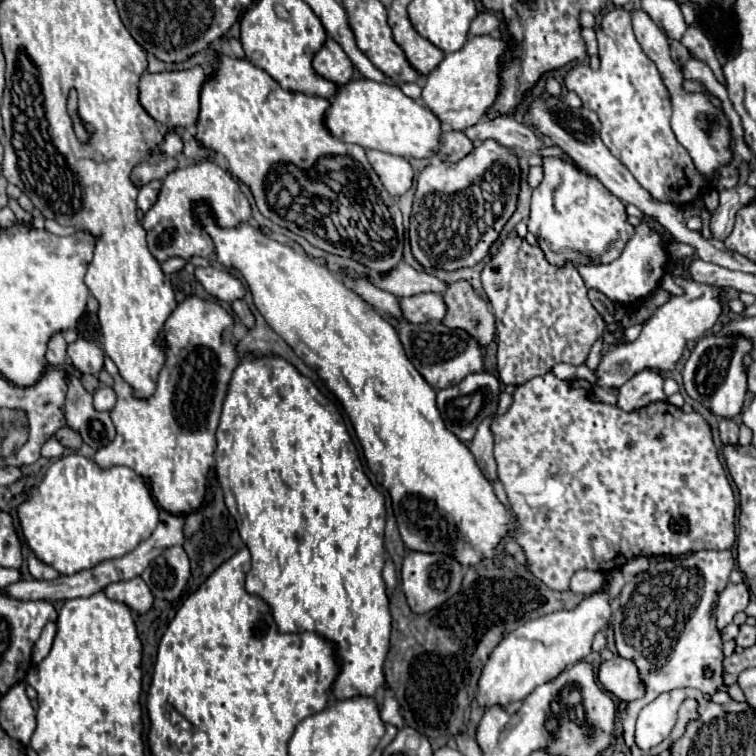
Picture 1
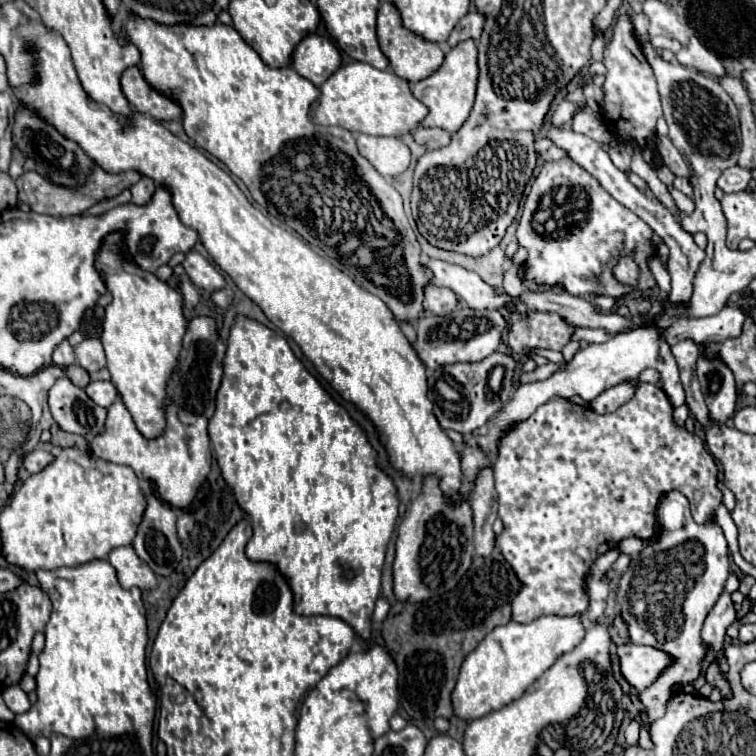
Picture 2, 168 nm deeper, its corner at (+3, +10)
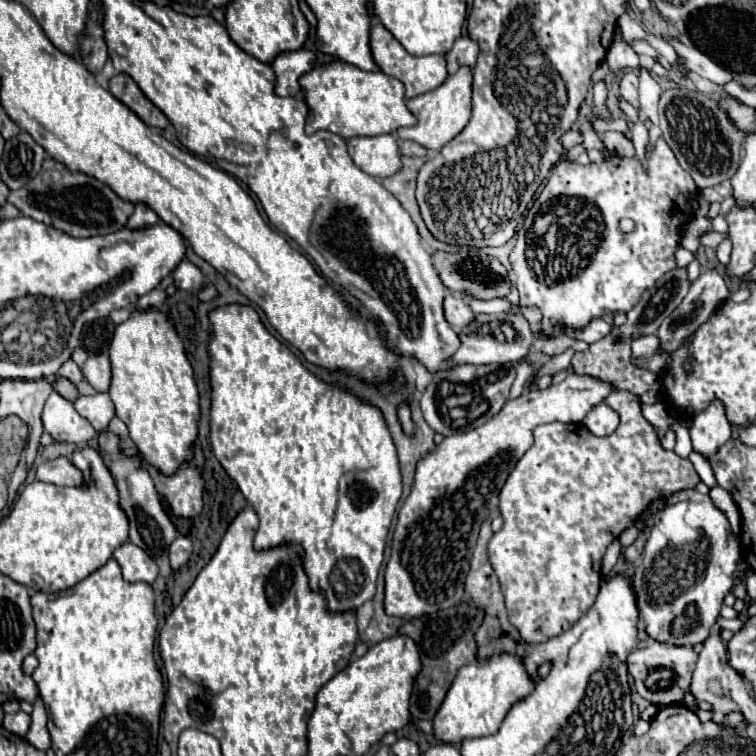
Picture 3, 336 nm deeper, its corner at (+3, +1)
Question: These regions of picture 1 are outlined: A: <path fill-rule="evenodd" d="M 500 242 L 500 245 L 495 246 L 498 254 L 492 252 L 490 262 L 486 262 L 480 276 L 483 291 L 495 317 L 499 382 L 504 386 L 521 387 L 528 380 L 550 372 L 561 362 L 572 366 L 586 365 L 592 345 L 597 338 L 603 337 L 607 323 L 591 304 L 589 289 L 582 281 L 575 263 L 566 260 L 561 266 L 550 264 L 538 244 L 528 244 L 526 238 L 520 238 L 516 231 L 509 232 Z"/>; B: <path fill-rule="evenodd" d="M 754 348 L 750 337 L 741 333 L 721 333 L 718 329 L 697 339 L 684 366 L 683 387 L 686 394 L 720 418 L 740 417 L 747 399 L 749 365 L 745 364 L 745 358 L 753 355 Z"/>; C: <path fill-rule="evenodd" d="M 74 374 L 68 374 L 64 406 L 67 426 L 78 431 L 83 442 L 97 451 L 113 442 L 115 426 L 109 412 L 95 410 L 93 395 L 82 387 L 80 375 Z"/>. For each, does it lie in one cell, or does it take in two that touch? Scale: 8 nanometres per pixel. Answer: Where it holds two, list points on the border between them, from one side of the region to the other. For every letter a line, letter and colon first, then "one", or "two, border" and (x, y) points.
A: one
B: one
C: one

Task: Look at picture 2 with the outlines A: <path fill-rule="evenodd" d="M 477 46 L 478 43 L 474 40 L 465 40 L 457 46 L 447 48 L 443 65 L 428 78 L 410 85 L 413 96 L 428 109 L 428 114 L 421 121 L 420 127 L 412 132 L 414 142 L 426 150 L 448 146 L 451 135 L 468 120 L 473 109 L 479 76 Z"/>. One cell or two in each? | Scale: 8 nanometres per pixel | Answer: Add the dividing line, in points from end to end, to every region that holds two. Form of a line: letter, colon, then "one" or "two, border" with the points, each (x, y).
A: two, border (420, 127), (436, 126), (451, 134)

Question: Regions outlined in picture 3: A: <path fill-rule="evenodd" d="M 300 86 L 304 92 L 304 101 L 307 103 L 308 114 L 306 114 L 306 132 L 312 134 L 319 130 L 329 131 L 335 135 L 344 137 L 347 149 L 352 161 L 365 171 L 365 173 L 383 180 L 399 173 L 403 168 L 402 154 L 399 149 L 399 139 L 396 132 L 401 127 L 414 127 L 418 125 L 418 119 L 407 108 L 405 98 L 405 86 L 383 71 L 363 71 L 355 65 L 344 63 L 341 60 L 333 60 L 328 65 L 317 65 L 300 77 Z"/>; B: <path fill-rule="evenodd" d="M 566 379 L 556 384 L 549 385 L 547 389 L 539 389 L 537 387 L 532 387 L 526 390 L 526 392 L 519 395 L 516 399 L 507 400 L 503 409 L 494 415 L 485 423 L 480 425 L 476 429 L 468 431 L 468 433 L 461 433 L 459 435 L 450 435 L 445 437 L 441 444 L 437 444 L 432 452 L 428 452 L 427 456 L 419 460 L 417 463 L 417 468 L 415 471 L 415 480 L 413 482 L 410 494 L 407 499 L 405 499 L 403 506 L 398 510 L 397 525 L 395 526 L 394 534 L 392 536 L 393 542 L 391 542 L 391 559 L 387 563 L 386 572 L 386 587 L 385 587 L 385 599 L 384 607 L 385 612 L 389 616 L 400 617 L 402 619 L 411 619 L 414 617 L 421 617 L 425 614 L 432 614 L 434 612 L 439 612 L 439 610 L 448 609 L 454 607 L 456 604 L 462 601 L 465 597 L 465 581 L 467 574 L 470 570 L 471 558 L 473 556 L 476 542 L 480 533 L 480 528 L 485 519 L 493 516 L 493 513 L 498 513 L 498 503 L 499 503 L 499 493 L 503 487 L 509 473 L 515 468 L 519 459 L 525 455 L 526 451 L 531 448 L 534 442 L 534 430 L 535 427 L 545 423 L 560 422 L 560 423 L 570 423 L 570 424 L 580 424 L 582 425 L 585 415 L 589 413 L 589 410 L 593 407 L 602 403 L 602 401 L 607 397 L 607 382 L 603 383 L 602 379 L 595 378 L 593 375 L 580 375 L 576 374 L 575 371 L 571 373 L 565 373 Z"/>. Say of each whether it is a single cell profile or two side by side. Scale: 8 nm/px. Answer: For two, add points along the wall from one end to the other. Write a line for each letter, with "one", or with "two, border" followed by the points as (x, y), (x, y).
A: two, border (395, 135), (388, 133), (375, 136), (353, 136), (348, 140)
B: one

